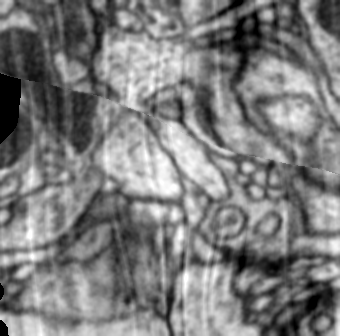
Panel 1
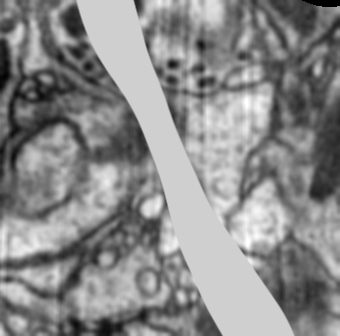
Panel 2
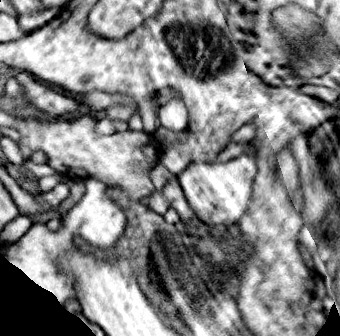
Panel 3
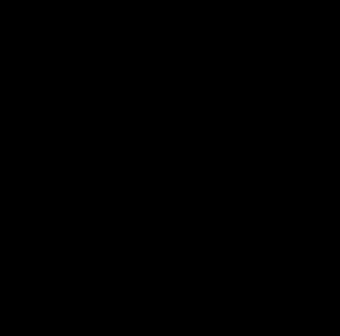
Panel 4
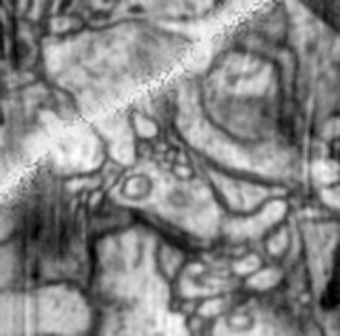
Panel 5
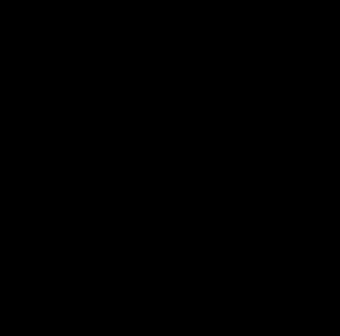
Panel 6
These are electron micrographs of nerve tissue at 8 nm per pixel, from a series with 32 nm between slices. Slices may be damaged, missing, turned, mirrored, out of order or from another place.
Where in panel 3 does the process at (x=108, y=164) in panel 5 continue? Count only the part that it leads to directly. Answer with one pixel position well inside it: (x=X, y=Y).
(x=158, y=172)

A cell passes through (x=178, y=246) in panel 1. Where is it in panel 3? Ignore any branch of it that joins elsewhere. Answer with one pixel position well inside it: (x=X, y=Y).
(x=157, y=201)

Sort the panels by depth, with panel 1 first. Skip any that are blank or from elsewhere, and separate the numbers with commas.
1, 5, 2, 3

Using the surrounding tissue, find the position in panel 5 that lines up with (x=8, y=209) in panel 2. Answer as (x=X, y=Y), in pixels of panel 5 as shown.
(x=274, y=135)

